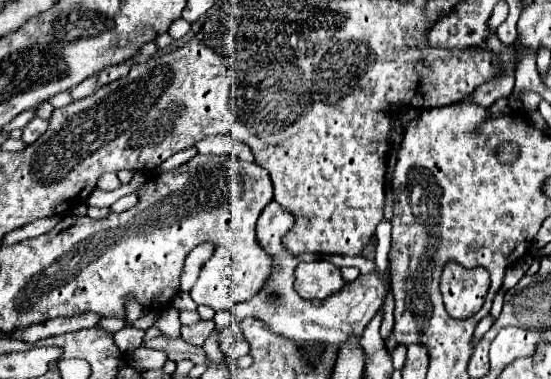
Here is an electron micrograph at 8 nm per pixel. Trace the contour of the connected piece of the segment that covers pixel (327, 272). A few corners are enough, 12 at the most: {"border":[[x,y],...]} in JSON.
{"border":[[330,261],[298,263],[294,291],[324,299],[342,287],[340,269]]}

